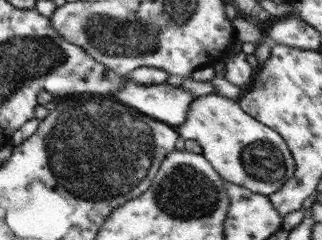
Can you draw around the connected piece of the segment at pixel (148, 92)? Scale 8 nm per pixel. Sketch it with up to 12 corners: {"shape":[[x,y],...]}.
{"shape":[[130,78],[112,96],[174,128],[193,98],[165,82]]}

